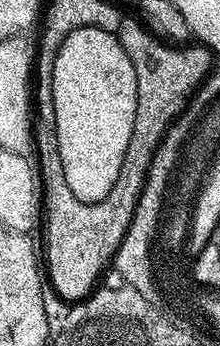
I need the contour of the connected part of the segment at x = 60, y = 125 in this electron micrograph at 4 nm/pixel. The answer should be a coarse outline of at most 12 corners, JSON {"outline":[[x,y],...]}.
{"outline":[[99,27],[54,58],[54,124],[76,197],[112,193],[136,69]]}

